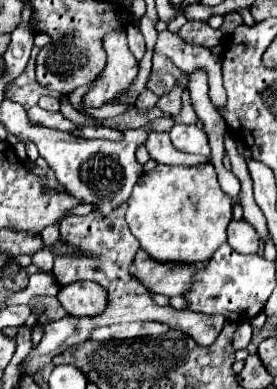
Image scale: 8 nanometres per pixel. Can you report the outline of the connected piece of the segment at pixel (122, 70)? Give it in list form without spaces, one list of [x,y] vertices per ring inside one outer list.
[[[126,29],[108,31],[102,39],[102,47],[108,55],[108,61],[102,75],[94,81],[90,91],[84,95],[84,103],[88,107],[104,105],[116,93],[124,91],[136,79],[138,73],[138,61],[128,49]]]

